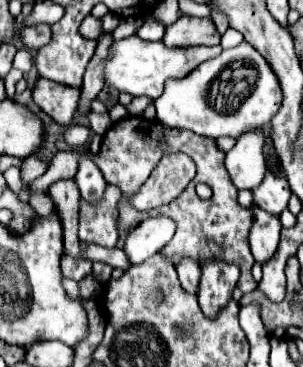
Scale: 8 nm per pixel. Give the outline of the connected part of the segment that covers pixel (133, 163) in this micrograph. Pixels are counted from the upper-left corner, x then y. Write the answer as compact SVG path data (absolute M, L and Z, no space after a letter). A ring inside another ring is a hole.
M128 115L126 119L118 121L116 125L112 125L108 129L108 133L104 135L104 143L102 143L100 153L92 155L92 159L100 167L106 183L112 183L122 189L122 207L120 207L120 219L118 219L120 235L124 235L130 227L138 225L140 221L144 221L148 217L168 215L176 221L176 235L162 249L162 253L166 253L174 265L184 255L192 257L196 261L204 261L208 257L222 257L226 261L238 263L238 267L242 271L238 287L244 293L254 291L258 287L258 283L254 281L252 271L250 271L254 265L254 257L248 249L248 225L252 225L252 213L248 213L248 209L238 205L238 201L236 201L238 189L230 181L230 175L224 167L224 153L218 149L214 139L202 137L202 135L196 135L196 133L190 133L184 129L168 129L168 127L160 125L158 121L142 121L140 117ZM176 151L186 153L196 163L198 175L192 179L188 189L184 189L168 205L162 205L160 209L152 209L152 211L136 211L130 205L132 197L138 193L138 189L148 179L154 165L158 165L162 155L176 153ZM196 183L208 183L212 189L212 197L200 199L194 191Z

